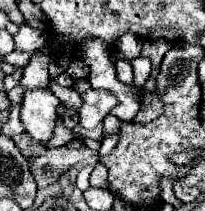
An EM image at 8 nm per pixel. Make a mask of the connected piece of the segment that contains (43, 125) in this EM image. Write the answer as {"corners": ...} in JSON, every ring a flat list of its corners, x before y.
{"corners":[[34,89,24,93,20,119,26,131,30,133,30,137,44,147,54,133,56,119,58,119,58,113,56,113,58,105,60,101,50,89]]}

